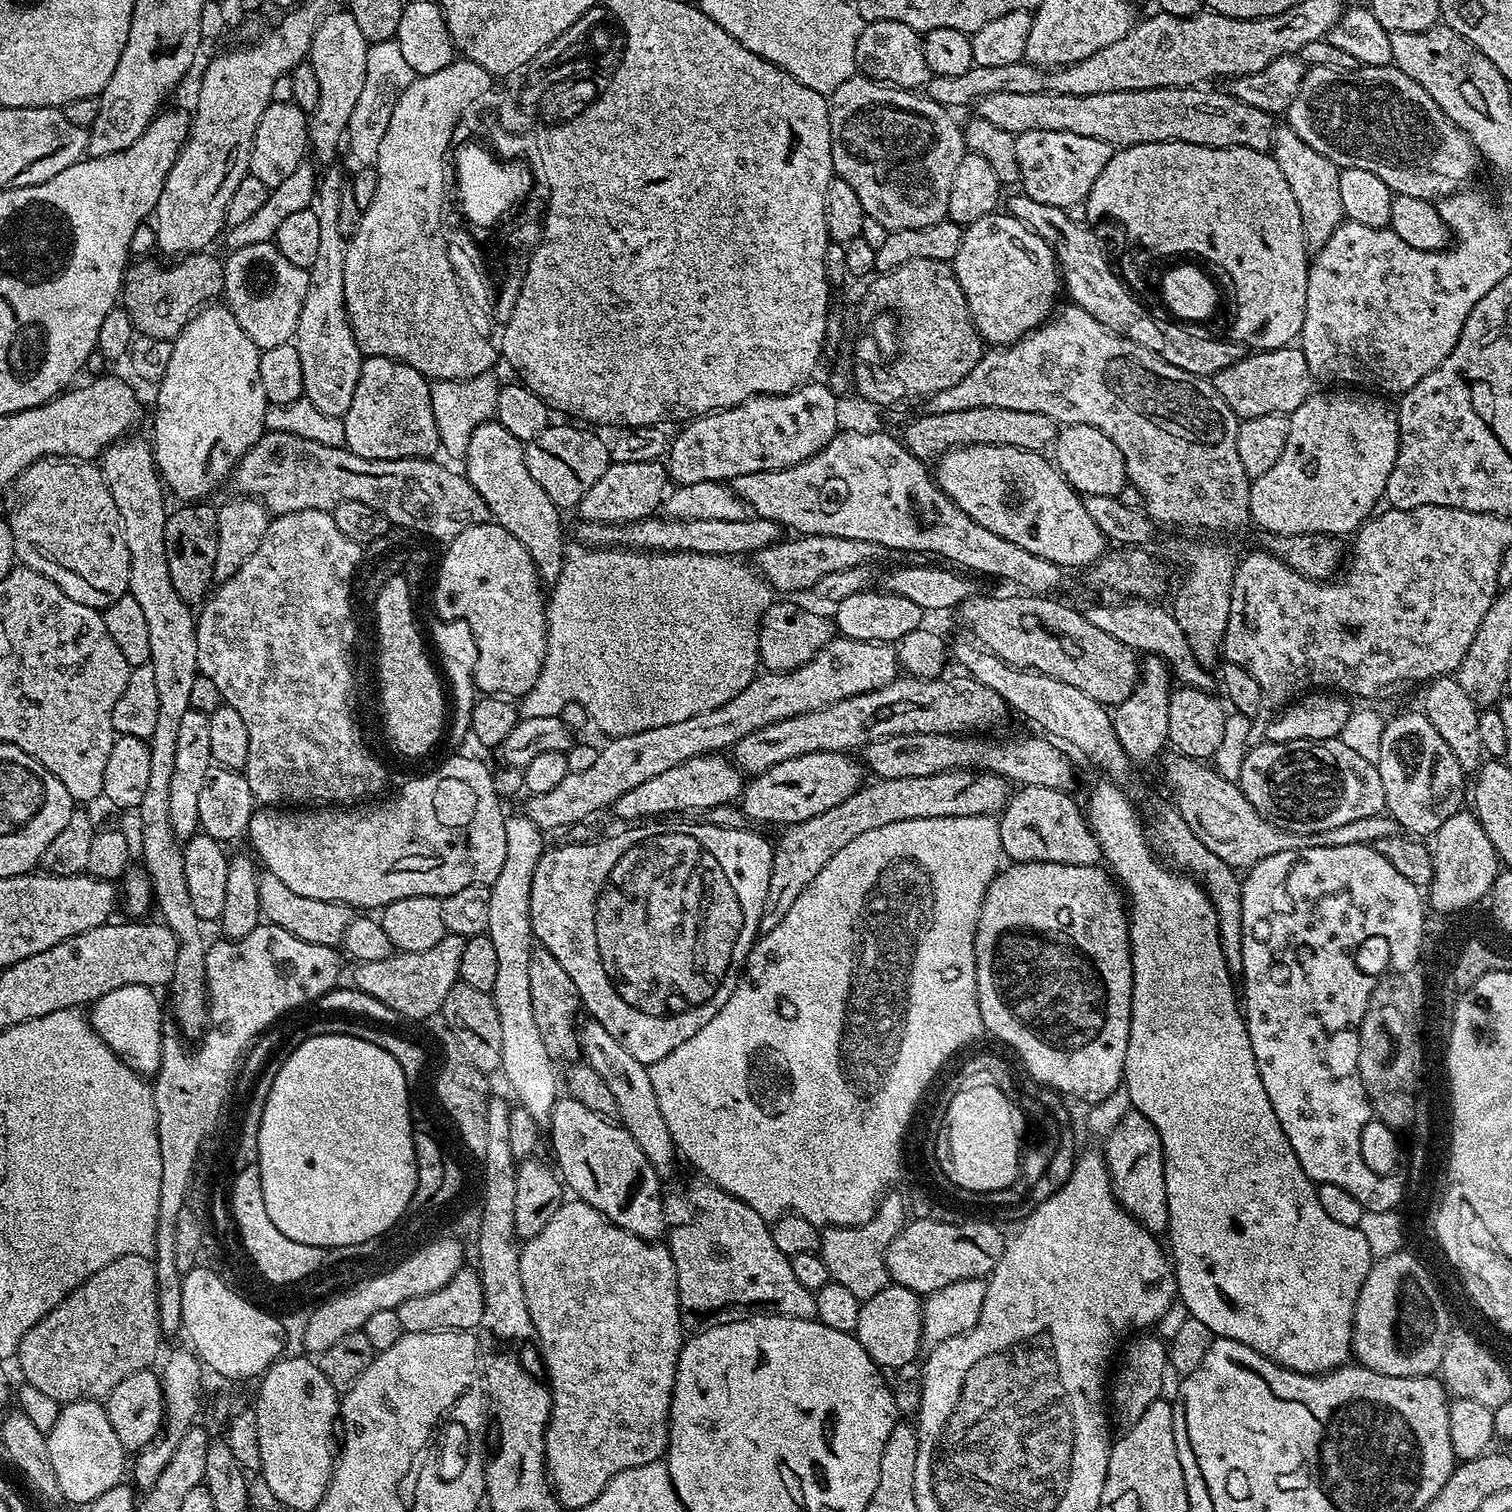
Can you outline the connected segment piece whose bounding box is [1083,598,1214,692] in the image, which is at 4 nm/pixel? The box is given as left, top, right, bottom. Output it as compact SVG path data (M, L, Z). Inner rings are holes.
M1120 598L1108 603L1112 604L1096 604L1093 608L1085 607L1084 616L1090 622L1094 622L1098 630L1106 630L1110 638L1118 638L1118 642L1122 642L1133 652L1160 657L1168 665L1171 675L1181 685L1197 688L1203 692L1213 691L1213 673L1203 668L1198 658L1194 658L1194 650L1190 650L1190 642L1186 634L1182 634L1182 626L1178 626L1178 622L1172 617L1167 607L1164 609L1160 602L1135 598Z

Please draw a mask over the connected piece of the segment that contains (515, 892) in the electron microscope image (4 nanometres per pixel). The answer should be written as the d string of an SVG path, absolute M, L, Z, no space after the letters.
M523 814L509 820L507 817L503 825L506 830L506 862L502 862L498 878L494 878L488 888L490 922L486 934L490 942L494 942L494 954L498 958L498 975L494 978L494 990L490 995L494 1010L498 1010L498 1023L502 1026L502 1073L516 1091L519 1107L525 1108L534 1122L544 1126L552 1119L552 1108L562 1092L558 1072L556 1076L557 1061L550 1050L546 1050L546 1042L542 1042L538 1022L534 1022L534 1001L530 999L530 958L534 951L530 886L534 882L534 870L538 870L538 862L546 851L545 833Z

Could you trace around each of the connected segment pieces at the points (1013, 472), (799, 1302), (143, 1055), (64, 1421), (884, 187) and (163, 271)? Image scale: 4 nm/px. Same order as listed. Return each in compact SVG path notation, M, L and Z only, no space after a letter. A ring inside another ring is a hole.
M971 444L965 448L951 448L939 457L935 461L936 468L934 464L934 479L957 506L978 522L978 526L994 530L998 538L1006 538L1006 542L1014 542L1022 546L1022 550L1030 550L1030 554L1038 554L1038 558L1060 565L1061 569L1087 569L1104 555L1106 541L1098 526L1094 526L1090 514L1086 514L1081 493L1069 486L1059 468L1046 457L1014 446Z
M699 1182L684 1193L668 1192L664 1197L666 1247L674 1258L680 1307L692 1312L716 1312L719 1308L732 1308L735 1304L765 1304L778 1316L797 1316L803 1320L816 1319L816 1294L794 1275L792 1261L778 1246L774 1246L769 1221L760 1217L758 1210L746 1206L717 1184Z
M131 984L118 986L118 990L110 990L110 994L102 994L102 998L90 1005L90 1023L98 1038L118 1054L121 1062L145 1078L155 1077L162 1058L166 1012L160 1009L160 1000L156 996L159 995L151 988Z
M71 1400L63 1405L58 1420L46 1435L50 1466L54 1466L54 1478L58 1478L58 1493L70 1503L87 1506L98 1494L106 1494L110 1486L125 1479L126 1449L118 1442L108 1409L100 1400Z
M851 76L828 101L830 130L832 131L832 170L839 179L850 182L854 194L862 202L865 216L882 222L889 232L918 230L942 222L950 206L950 186L954 183L954 170L965 154L964 134L951 111L926 94L907 88L894 88L880 84L868 76Z
M211 251L193 252L163 268L156 258L140 258L124 270L122 306L132 319L133 329L141 336L175 340L201 306L224 290L224 260Z

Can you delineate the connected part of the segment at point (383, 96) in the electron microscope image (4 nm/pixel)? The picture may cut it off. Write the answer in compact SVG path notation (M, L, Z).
M395 39L368 45L366 83L363 84L362 94L358 97L358 102L354 106L354 114L350 114L350 122L346 133L346 148L352 151L352 156L357 160L355 162L357 165L375 165L378 158L378 146L382 146L382 137L386 134L386 126L390 126L390 114L394 114L394 106L398 102L402 90L406 90L406 86L410 86L412 79L414 79L414 73L410 70L406 57L402 55L402 50L396 44Z

